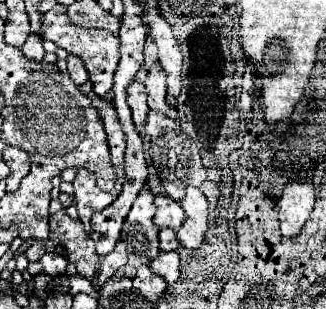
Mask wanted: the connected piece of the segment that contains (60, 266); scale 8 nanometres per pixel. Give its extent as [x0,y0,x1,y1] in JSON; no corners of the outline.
[40,253,67,277]

